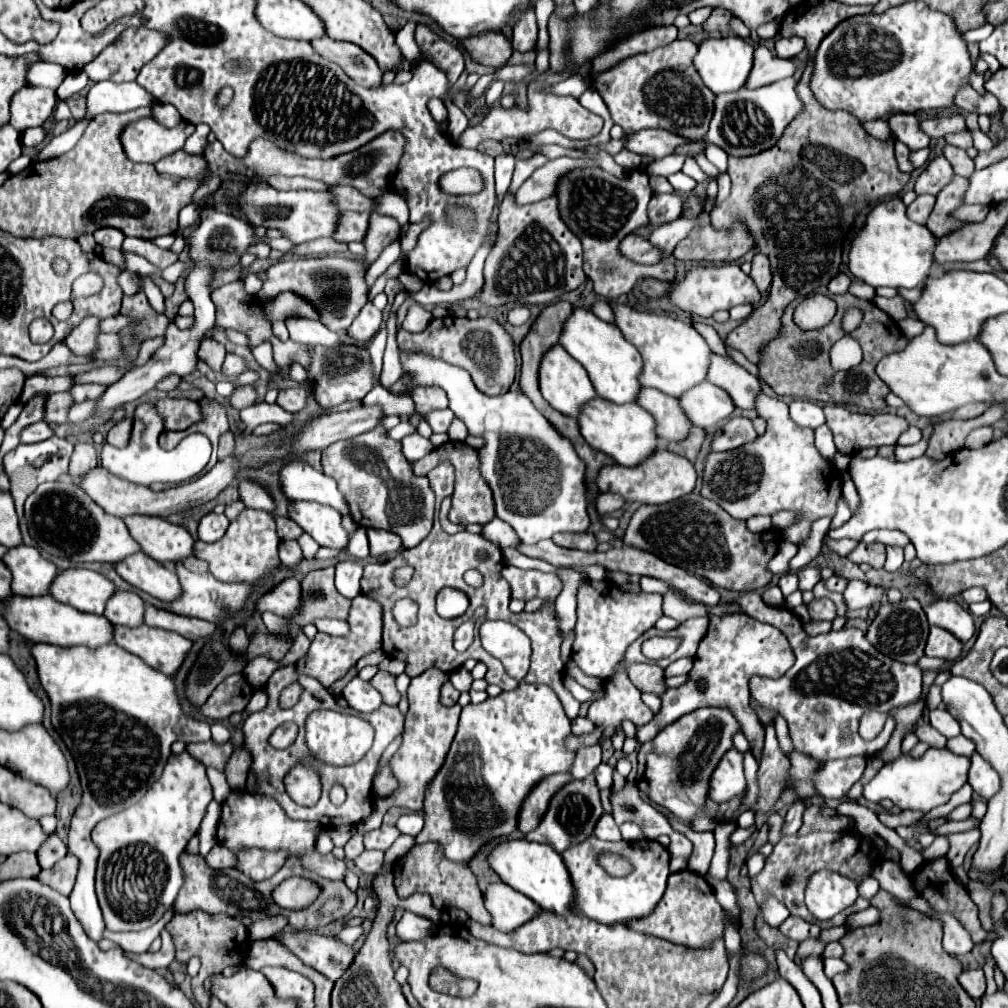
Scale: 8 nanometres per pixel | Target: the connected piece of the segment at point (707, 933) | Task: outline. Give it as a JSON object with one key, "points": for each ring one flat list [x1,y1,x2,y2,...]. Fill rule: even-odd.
{"points":[[681,870,669,876,663,904,659,904,659,908,651,916,647,916,647,920,635,920,635,924,627,924,627,926,669,940,673,944,703,950,703,948,711,948,715,940,723,938,725,920,727,920,727,912,717,902,715,892,711,884,705,880,705,876,695,874,691,870]]}

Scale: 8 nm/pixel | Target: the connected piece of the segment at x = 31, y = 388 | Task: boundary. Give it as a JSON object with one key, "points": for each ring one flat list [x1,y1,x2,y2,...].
{"points":[[35,374,35,376,29,376,27,378,27,384,23,388,23,394,21,394,21,402,27,404,33,396,49,396,53,392,63,392,67,388,71,388,73,382,69,376,63,376,63,378,49,378,49,376,43,376,43,374]]}

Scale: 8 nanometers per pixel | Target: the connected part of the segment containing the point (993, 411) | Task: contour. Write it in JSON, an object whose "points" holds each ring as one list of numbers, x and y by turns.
{"points":[[989,408,985,414,981,414,979,418,973,418,973,420,947,420,947,422,935,424,925,456,943,460,945,456,949,456,953,452,963,450,967,434,979,426,987,426,987,424,993,426,995,422,999,422,1001,410,1003,408]]}

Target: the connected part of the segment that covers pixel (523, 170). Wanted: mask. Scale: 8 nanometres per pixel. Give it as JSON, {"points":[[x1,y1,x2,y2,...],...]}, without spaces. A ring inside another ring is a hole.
{"points":[[531,156,531,158,523,158,523,160,517,160,515,162,515,172,513,172,513,182,511,182,511,190,517,190,523,180,527,180,539,166,547,164,547,156]]}

